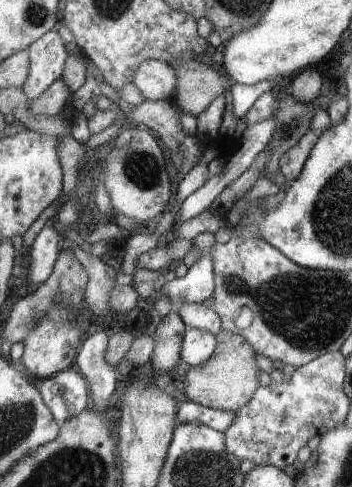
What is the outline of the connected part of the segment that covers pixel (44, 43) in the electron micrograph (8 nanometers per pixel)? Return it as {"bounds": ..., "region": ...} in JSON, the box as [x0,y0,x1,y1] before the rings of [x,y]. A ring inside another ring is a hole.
{"bounds":[20,28,66,101],"region":[[[57,28],[39,36],[26,48],[28,52],[28,74],[20,90],[26,98],[36,101],[46,87],[61,77],[62,67],[66,60],[66,48],[58,34]]]}

